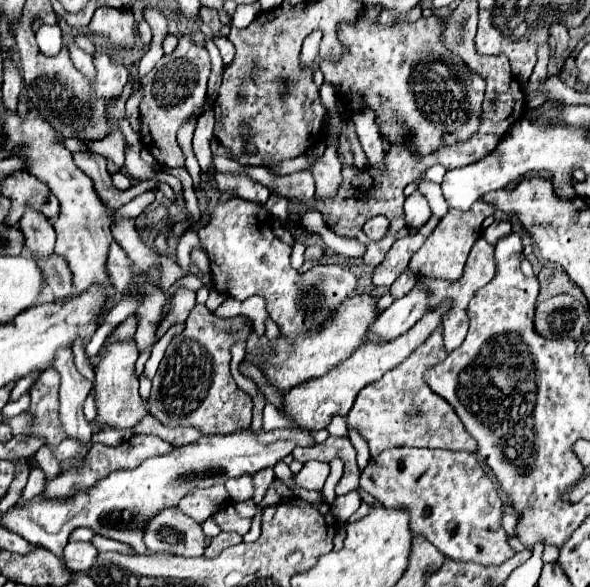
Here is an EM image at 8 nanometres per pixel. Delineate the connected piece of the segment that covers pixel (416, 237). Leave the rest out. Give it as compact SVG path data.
M436 217L430 219L430 225L424 225L420 231L416 233L410 233L408 237L402 237L398 239L392 249L388 251L384 263L380 263L376 269L374 269L374 275L372 275L372 283L378 285L378 287L390 287L406 269L412 253L416 249L422 247L422 243L426 241L426 237L434 231L434 225L438 223Z

